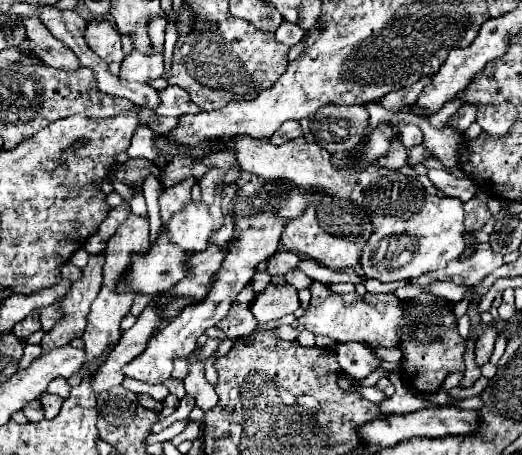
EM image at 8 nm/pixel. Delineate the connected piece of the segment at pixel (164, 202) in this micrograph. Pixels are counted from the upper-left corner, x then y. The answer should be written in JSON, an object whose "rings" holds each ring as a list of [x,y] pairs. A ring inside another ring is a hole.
{"rings":[[[176,187],[166,189],[160,195],[160,215],[162,215],[162,225],[166,227],[168,221],[176,211],[182,211],[190,203],[190,191],[180,191]]]}

